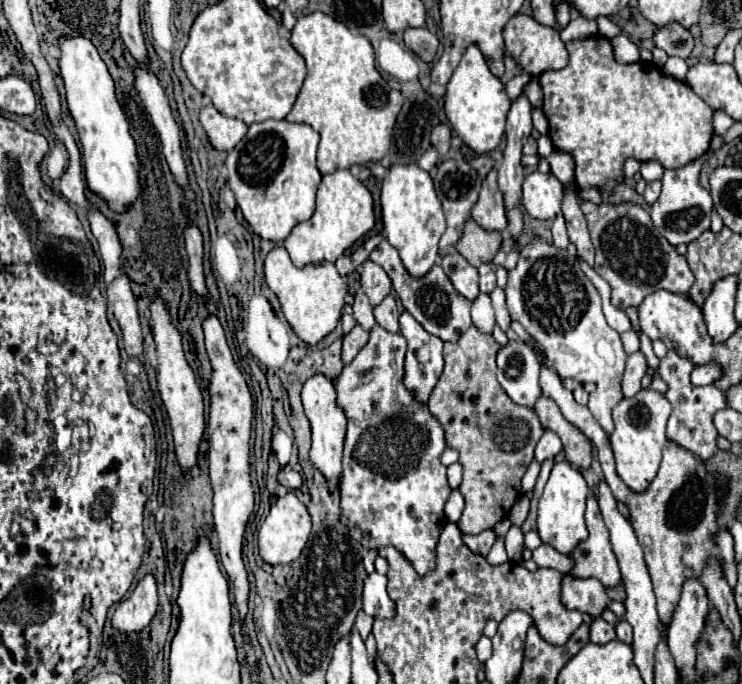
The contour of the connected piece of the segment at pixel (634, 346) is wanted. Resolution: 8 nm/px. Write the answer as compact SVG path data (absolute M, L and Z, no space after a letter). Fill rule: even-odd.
M635 330L623 332L623 334L621 334L621 340L623 340L623 346L625 346L625 352L627 352L627 354L633 354L633 352L639 350L639 336L637 336Z

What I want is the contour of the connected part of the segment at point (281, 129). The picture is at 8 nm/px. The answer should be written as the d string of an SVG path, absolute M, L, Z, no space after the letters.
M265 120L259 124L251 124L245 138L227 154L227 186L233 190L237 206L241 208L247 224L263 240L283 242L293 230L293 226L313 216L315 192L321 184L321 172L315 166L317 144L319 136L307 124L289 124L287 120Z

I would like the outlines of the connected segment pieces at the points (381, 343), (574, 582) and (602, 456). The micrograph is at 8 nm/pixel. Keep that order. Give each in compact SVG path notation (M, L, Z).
M373 326L369 342L361 348L351 364L343 368L335 380L337 402L347 414L347 438L343 450L343 476L339 480L341 488L341 510L347 518L349 534L363 544L363 548L395 546L419 574L425 574L435 564L437 538L447 524L443 514L445 500L449 498L449 484L445 476L445 466L441 464L441 452L447 448L443 430L439 422L431 416L425 404L417 404L409 390L403 386L403 360L407 342L403 334L393 334Z
M565 574L561 580L561 602L569 610L579 610L597 618L607 606L605 586L595 578L575 578Z
M527 342L527 346L535 352L539 364L541 364L541 390L545 396L553 398L557 406L561 408L563 416L581 428L591 442L595 444L595 450L599 454L599 462L605 474L607 484L611 486L613 496L623 502L629 508L629 522L639 538L639 544L645 552L645 562L653 580L653 590L657 596L657 610L661 622L671 622L673 608L677 606L679 594L681 594L681 584L685 582L685 576L697 576L701 574L701 568L705 564L705 556L713 552L713 542L709 540L709 534L715 532L717 526L717 492L715 492L715 480L713 476L705 470L703 462L693 456L691 452L685 452L673 442L667 442L663 448L663 460L659 466L659 472L655 480L649 484L645 492L633 492L625 486L625 482L617 476L615 472L615 460L613 452L609 448L609 440L605 432L601 432L601 426L593 420L591 412L587 406L581 406L573 400L573 392L565 390L561 384L561 378L557 372L553 372L545 364L545 356L537 352L533 342Z

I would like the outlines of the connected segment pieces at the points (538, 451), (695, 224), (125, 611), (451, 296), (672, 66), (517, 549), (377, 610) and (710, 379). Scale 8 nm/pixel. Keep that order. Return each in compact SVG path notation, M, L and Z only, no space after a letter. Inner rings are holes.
M545 430L545 434L541 436L541 440L535 446L535 460L541 464L547 458L555 458L561 452L561 440L555 432Z
M701 156L695 162L689 162L683 168L677 170L665 170L663 174L663 190L661 196L657 198L657 202L651 206L651 220L655 224L655 228L661 232L661 236L665 236L673 246L677 244L689 244L691 240L695 240L697 236L701 236L703 230L709 228L711 222L711 196L705 188L701 188L699 184L699 170L705 162L705 156Z
M147 574L139 580L135 590L129 594L125 602L116 606L111 624L120 632L139 632L153 620L159 608L157 600L157 582L153 574Z
M387 238L381 240L381 244L371 252L369 256L373 262L377 262L391 278L393 282L393 288L403 304L403 308L433 336L441 338L443 342L457 342L459 336L471 326L471 314L469 314L469 308L471 308L471 302L461 298L451 280L445 276L445 272L441 270L441 266L433 266L431 272L423 278L411 278L409 272L405 270L401 258L399 258L399 252L387 242Z
M669 58L667 64L663 66L663 70L667 70L667 74L673 76L673 78L683 80L685 74L687 74L687 70L689 70L689 66L687 66L687 62L683 58Z
M511 526L505 534L505 548L509 554L511 562L519 562L521 560L521 552L523 552L523 532L519 526Z
M379 572L367 576L363 588L363 612L381 620L395 616L395 602L387 594L387 576Z
M707 362L703 366L697 366L693 372L691 372L691 382L695 386L707 386L707 384L713 384L715 380L719 380L723 376L723 366L717 364L717 362Z

